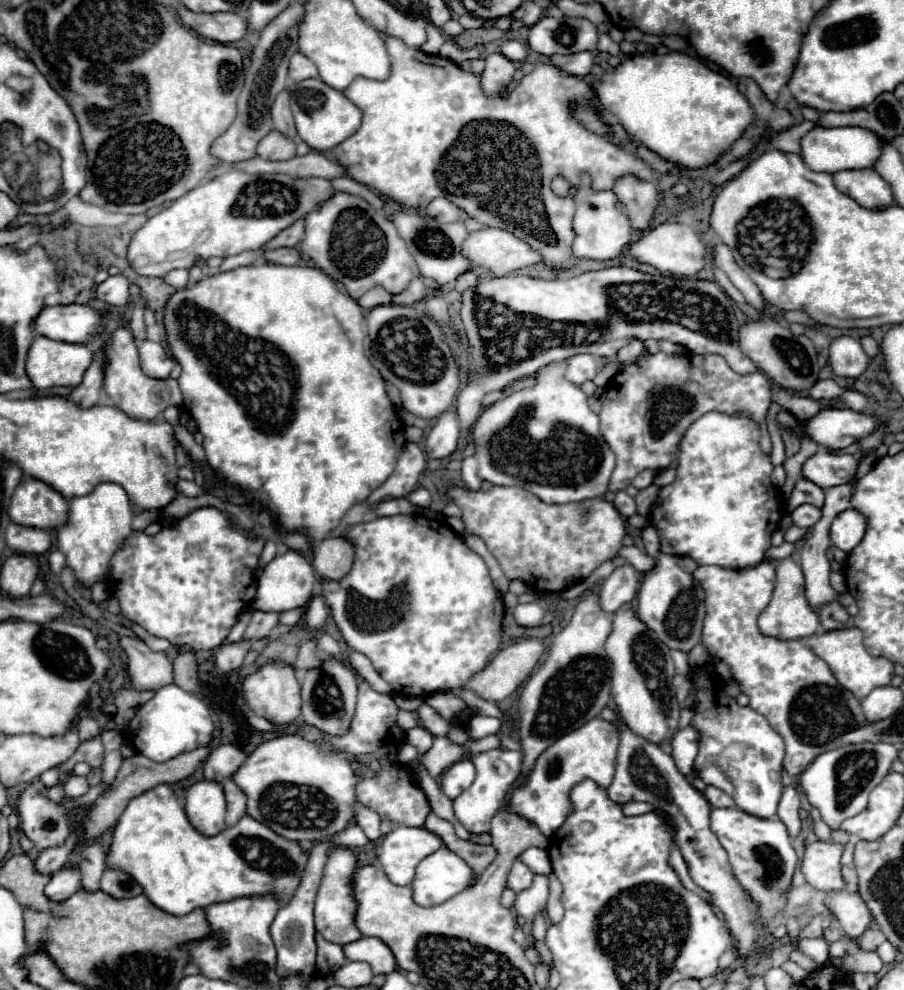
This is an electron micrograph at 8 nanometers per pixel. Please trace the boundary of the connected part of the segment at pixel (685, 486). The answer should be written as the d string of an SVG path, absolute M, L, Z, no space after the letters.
M707 413L695 421L679 443L677 479L661 487L657 507L649 515L651 525L659 531L663 553L689 555L699 565L721 565L727 569L757 567L765 559L765 551L771 547L771 535L783 517L781 499L771 489L771 471L769 455L759 447L759 427L749 417Z

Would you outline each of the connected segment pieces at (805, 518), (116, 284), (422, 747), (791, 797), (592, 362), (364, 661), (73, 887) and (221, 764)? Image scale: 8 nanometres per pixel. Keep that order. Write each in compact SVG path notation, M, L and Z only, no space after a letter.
M799 505L793 513L791 513L791 519L797 527L813 527L821 517L821 509L817 509L815 505Z
M123 275L109 277L105 283L97 285L95 295L97 295L99 301L105 301L107 305L115 305L115 307L127 305L129 297L131 297L131 293L129 293L129 281Z
M415 727L415 729L407 731L407 743L415 745L419 749L419 753L425 753L433 743L433 735L425 727Z
M785 787L779 809L777 809L779 819L787 825L787 831L791 837L797 837L803 829L803 821L799 819L799 793L795 787Z
M583 353L583 355L575 355L575 357L569 357L567 359L567 369L565 369L565 377L575 383L575 385L581 385L589 379L593 379L597 375L597 359L589 353Z
M351 651L351 653L349 653L349 665L351 665L375 691L379 691L379 693L391 693L391 685L375 671L373 663L371 663L365 655L361 655L361 653L357 653L357 651Z
M61 867L59 871L53 873L51 881L45 887L45 893L53 901L63 901L63 899L71 897L71 893L75 893L79 887L81 887L81 873L79 873L79 869L77 867L73 867L73 869Z
M221 743L211 751L211 755L205 761L205 767L203 767L205 779L223 783L223 779L231 777L231 773L235 773L235 769L239 769L239 765L243 765L245 759L247 759L247 753L243 749L231 743Z

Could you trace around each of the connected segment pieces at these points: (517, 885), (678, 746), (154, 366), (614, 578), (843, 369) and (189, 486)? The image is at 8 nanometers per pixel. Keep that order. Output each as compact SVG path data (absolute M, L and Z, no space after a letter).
M517 859L511 867L511 873L509 873L509 879L507 879L507 887L515 893L521 893L523 889L527 889L533 881L533 871L521 861Z
M685 727L677 731L671 739L671 757L683 775L693 773L693 761L697 757L697 731L693 727Z
M139 341L137 347L143 373L153 379L167 379L175 361L165 353L165 349L155 341Z
M631 565L617 567L599 591L599 605L605 613L615 613L623 603L631 603L637 593L637 573Z
M839 337L829 349L829 365L839 377L859 377L867 369L869 357L853 337Z
M180 479L176 484L176 489L179 493L183 493L189 497L195 497L202 494L200 487L194 481L189 480Z

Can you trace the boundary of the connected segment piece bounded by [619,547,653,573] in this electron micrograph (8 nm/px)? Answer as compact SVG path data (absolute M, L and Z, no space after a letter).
M623 547L623 549L619 551L619 555L623 555L623 557L625 557L637 571L641 571L641 573L647 573L647 571L651 569L651 565L653 565L651 557L647 557L647 553L639 551L637 547Z

